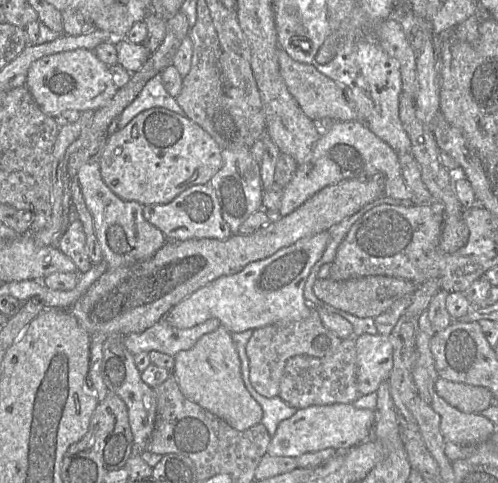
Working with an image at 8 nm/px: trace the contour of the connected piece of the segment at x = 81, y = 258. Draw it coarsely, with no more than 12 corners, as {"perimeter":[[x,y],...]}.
{"perimeter":[[79,219],[69,224],[56,245],[78,273],[93,265]]}

